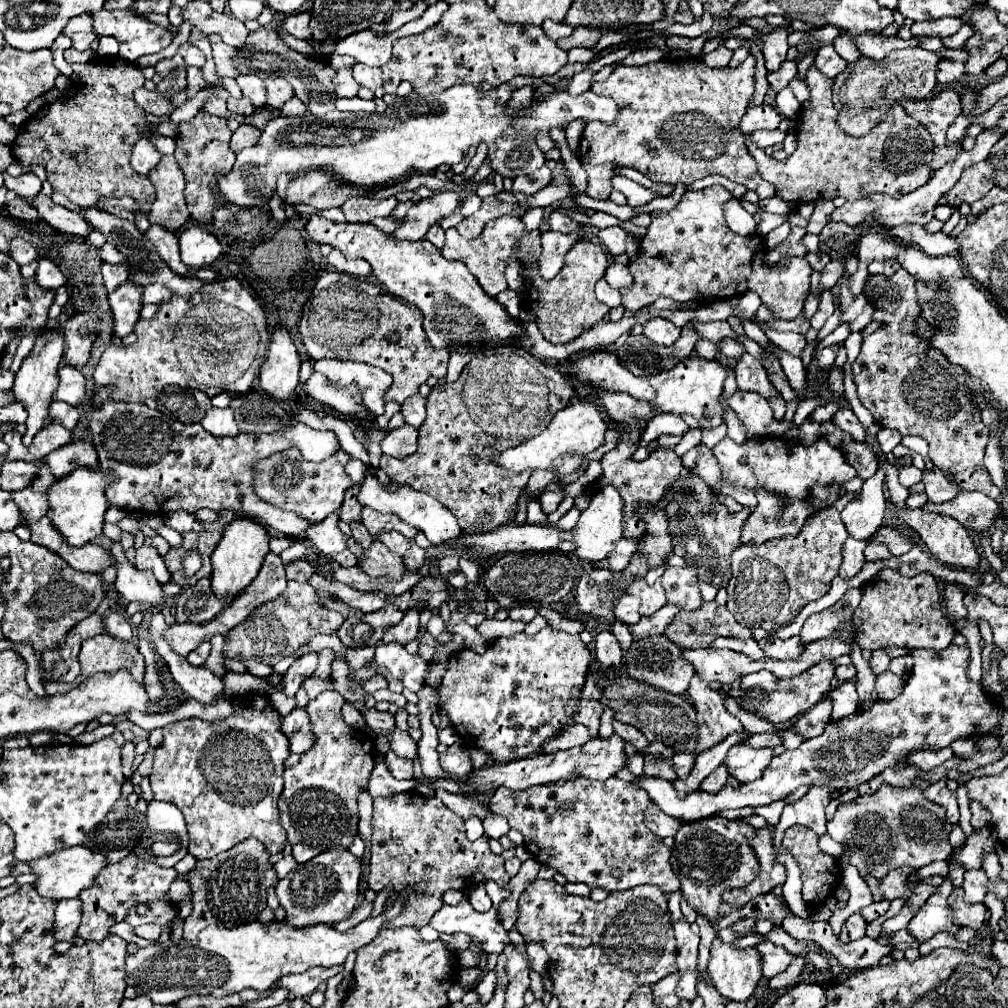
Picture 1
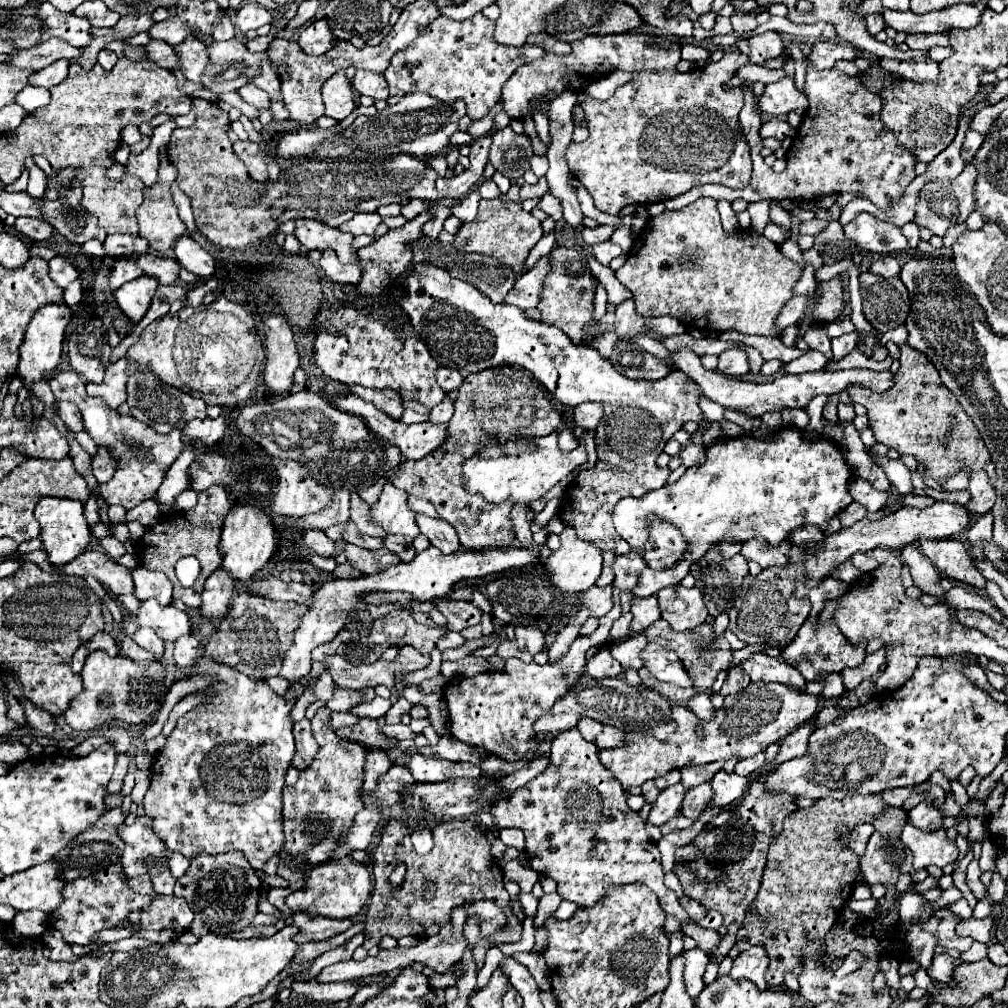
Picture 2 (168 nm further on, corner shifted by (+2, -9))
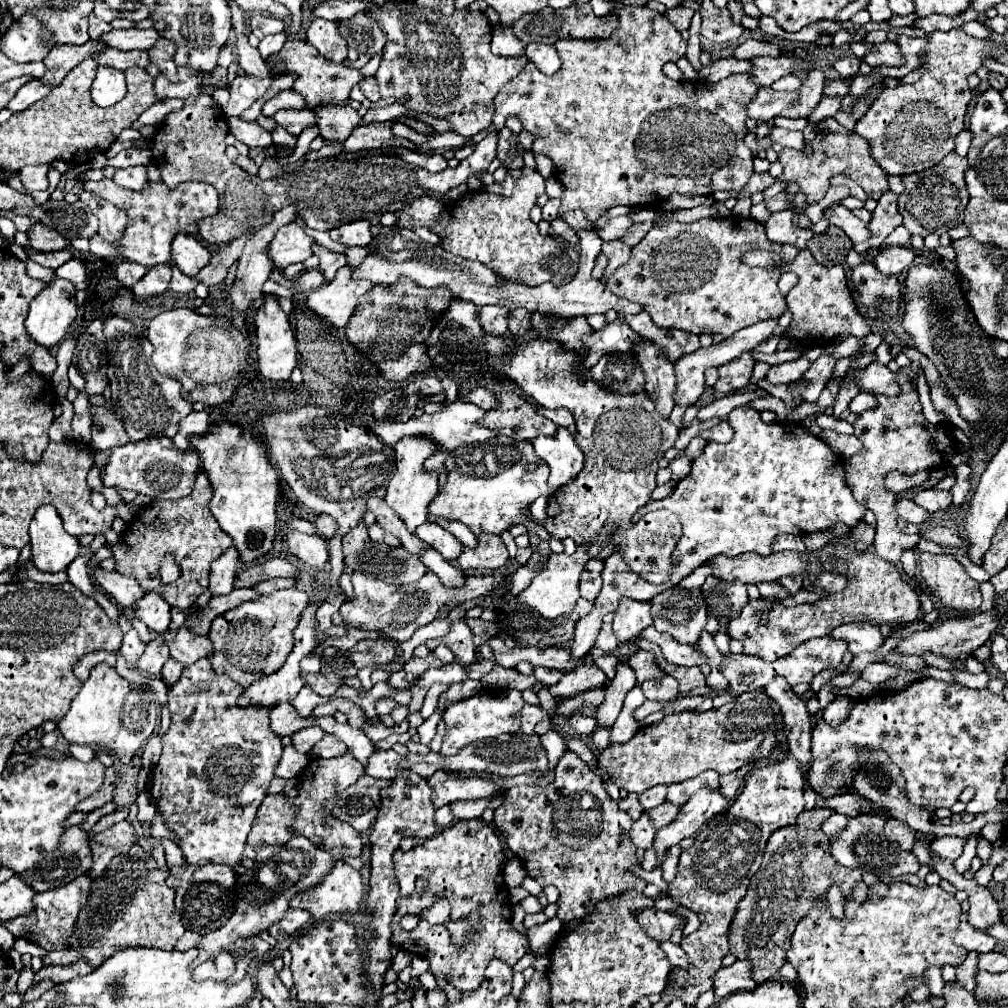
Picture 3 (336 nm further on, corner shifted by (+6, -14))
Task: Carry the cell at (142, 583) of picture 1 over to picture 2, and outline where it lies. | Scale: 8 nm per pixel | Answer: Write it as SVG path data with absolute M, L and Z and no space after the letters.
M149 598L139 604L137 624L153 628L159 638L171 640L171 642L191 632L189 618L183 610L177 610L173 604L161 606L155 598Z

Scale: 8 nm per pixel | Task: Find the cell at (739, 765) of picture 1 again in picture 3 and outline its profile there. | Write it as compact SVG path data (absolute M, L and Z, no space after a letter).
M699 789L693 793L693 797L683 805L681 815L669 827L663 827L655 835L655 855L657 855L657 865L655 869L661 867L665 861L667 851L681 843L685 837L693 837L709 819L713 819L717 813L723 813L729 807L729 801L721 795L721 791L711 791L711 789Z

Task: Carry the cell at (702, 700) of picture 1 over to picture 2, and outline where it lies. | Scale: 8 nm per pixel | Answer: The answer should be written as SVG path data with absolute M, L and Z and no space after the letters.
M729 758L725 762L711 762L709 766L685 766L685 770L681 770L683 774L683 784L687 788L693 788L701 782L707 782L715 776L717 770L725 770L725 772L733 772L735 764L739 762L739 758Z

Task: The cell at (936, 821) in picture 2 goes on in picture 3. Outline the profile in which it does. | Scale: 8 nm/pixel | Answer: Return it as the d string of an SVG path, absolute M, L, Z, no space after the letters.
M889 819L889 821L885 823L885 835L887 835L889 839L897 841L899 847L905 849L905 851L911 851L913 843L915 843L915 831L913 831L907 823L897 821L897 819Z

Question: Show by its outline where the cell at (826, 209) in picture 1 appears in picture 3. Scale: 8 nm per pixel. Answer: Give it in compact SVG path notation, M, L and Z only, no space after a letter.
M887 191L885 195L881 195L881 199L877 201L877 207L873 211L873 219L869 221L869 231L871 231L871 239L867 239L861 245L853 246L857 253L863 253L871 247L879 247L883 245L885 237L897 227L901 225L901 215L897 211L897 195Z

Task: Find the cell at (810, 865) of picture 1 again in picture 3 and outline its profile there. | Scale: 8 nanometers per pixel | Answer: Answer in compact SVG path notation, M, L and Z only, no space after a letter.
M831 809L803 811L795 825L775 831L769 837L761 867L757 875L753 875L747 895L737 905L729 927L729 945L737 959L751 963L755 983L769 981L781 969L797 923L807 915L817 899L823 899L827 905L825 893L833 883L849 895L855 883L861 881L861 869L847 869L829 853L829 839L821 831L821 823L829 815Z

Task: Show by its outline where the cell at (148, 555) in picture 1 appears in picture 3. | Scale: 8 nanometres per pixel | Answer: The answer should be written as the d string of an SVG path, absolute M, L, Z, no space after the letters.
M151 591L151 593L145 593L141 603L137 603L135 617L139 621L143 621L149 629L163 633L169 629L169 623L171 623L169 611L171 611L171 607L167 605L167 601L161 595L157 595L155 591Z

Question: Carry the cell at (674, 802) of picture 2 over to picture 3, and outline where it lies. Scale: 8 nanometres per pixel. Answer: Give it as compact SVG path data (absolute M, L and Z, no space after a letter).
M643 813L631 827L629 831L629 837L633 841L633 845L637 849L649 849L653 845L653 837L655 837L655 829L653 829L653 823L649 821L649 817Z

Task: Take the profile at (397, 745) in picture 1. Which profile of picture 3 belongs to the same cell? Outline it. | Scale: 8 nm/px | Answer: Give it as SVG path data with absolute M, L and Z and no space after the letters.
M445 771L429 777L429 785L433 787L433 803L437 803L437 809L457 799L491 799L497 791L505 793L503 787L491 783L489 779L481 779L477 775L461 779Z

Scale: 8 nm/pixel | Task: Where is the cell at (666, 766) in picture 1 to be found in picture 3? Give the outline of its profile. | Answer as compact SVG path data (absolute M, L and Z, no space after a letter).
M629 793L625 799L619 799L619 807L621 807L621 811L629 813L629 817L633 817L633 819L639 819L643 813L643 807L637 799L637 793Z

